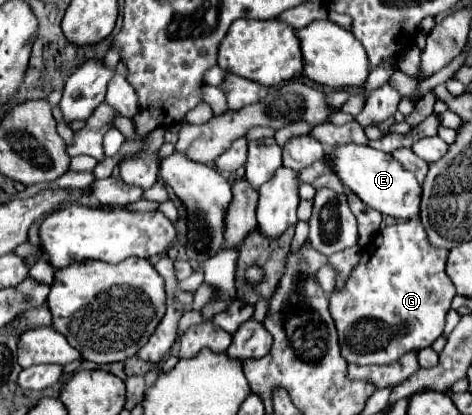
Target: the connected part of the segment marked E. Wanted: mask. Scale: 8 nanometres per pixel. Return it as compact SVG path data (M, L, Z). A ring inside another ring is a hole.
M339 145L329 149L329 161L337 177L343 181L347 189L351 189L363 203L381 211L383 215L397 219L413 219L419 217L421 203L421 185L411 171L407 171L399 161L395 161L389 153L371 149L367 145Z

